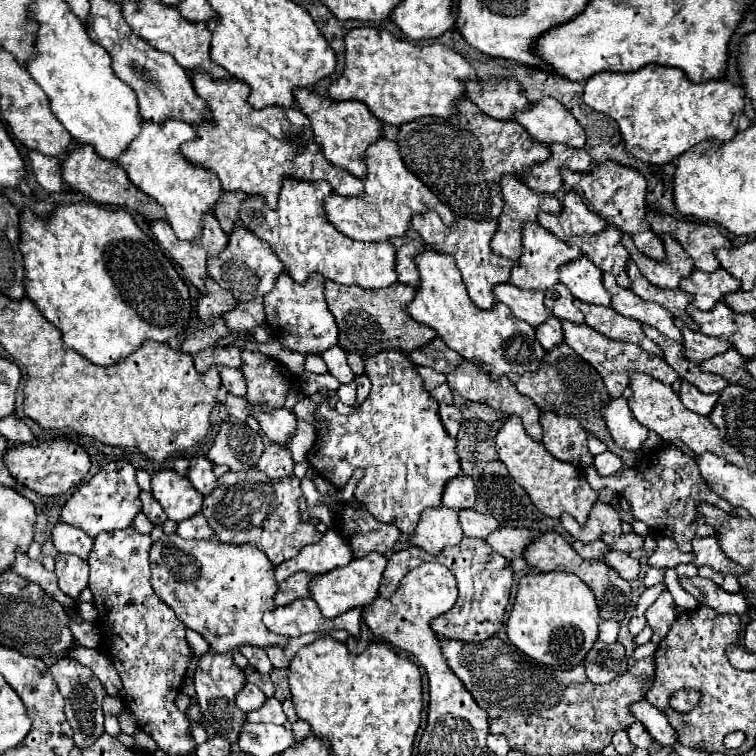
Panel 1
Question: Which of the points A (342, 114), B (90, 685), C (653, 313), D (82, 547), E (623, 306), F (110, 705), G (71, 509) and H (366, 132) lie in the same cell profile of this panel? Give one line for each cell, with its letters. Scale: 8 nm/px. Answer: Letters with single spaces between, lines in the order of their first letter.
A H
B
C E
D
F
G

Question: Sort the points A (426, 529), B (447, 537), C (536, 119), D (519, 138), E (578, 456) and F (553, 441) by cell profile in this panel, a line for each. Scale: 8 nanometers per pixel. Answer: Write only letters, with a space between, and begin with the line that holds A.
A B
C
D
E F

